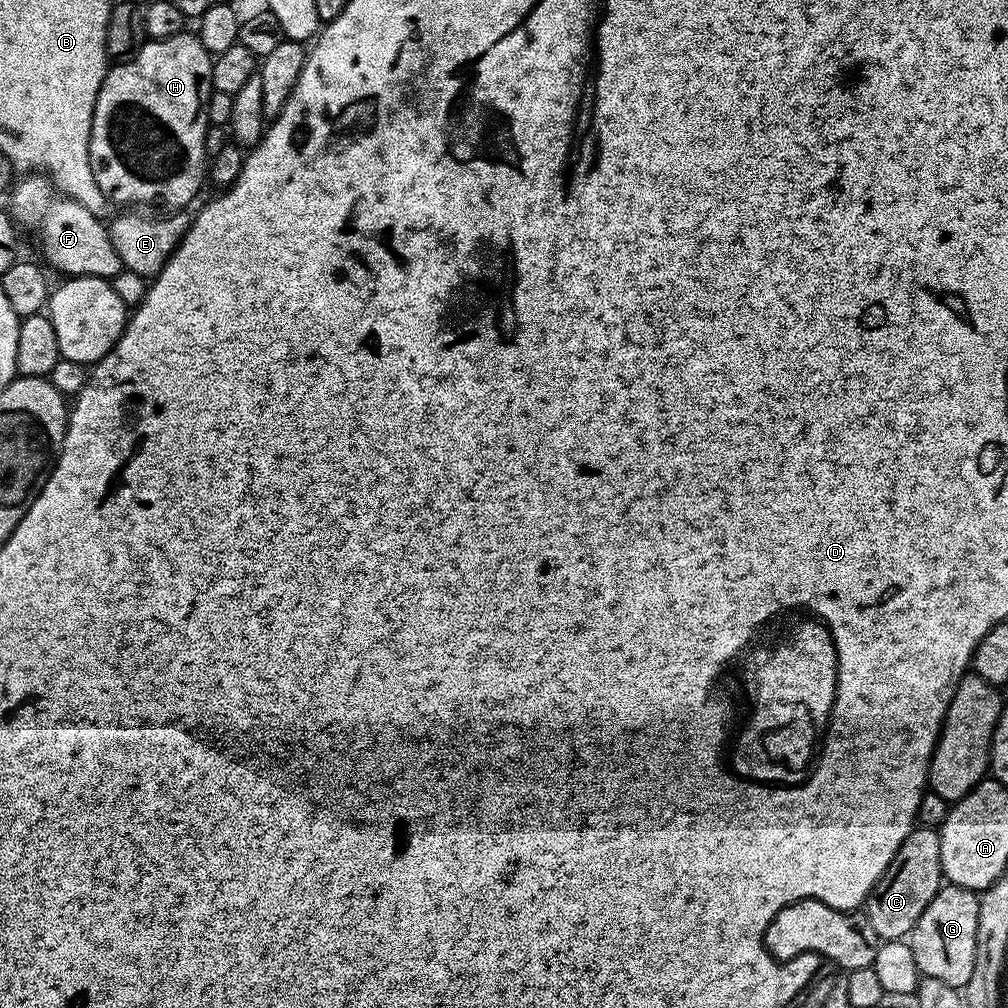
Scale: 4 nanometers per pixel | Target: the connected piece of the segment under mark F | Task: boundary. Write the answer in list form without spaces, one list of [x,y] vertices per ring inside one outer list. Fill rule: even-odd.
[[[28,174],[25,180],[17,179],[11,185],[12,208],[10,215],[21,229],[29,228],[40,239],[40,248],[44,256],[65,277],[93,276],[111,280],[125,271],[118,250],[114,250],[112,239],[105,221],[90,214],[86,206],[65,196],[44,174]],[[20,180],[20,181],[19,181]],[[24,227],[24,228],[23,228]]]

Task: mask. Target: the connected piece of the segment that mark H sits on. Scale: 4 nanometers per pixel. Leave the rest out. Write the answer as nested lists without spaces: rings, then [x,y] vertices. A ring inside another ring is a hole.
[[[185,30],[174,34],[174,38],[165,40],[148,40],[133,56],[129,56],[123,62],[116,62],[109,67],[104,75],[102,86],[98,90],[98,98],[94,102],[94,118],[90,130],[90,142],[88,143],[88,157],[90,158],[90,170],[94,170],[94,182],[98,182],[98,190],[113,205],[140,206],[145,204],[148,210],[184,210],[184,207],[195,198],[206,184],[206,134],[210,127],[208,123],[208,98],[212,95],[212,61],[213,53],[206,50],[206,46],[200,41],[195,31]]]

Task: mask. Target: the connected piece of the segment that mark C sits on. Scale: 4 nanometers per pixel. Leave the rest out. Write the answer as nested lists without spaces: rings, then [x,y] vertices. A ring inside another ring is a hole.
[[[923,826],[913,828],[906,842],[898,846],[898,854],[894,854],[890,866],[886,866],[882,878],[878,878],[866,901],[866,915],[870,918],[870,926],[874,926],[881,941],[904,940],[918,918],[922,918],[922,910],[926,910],[934,894],[938,894],[943,880],[939,831]]]

